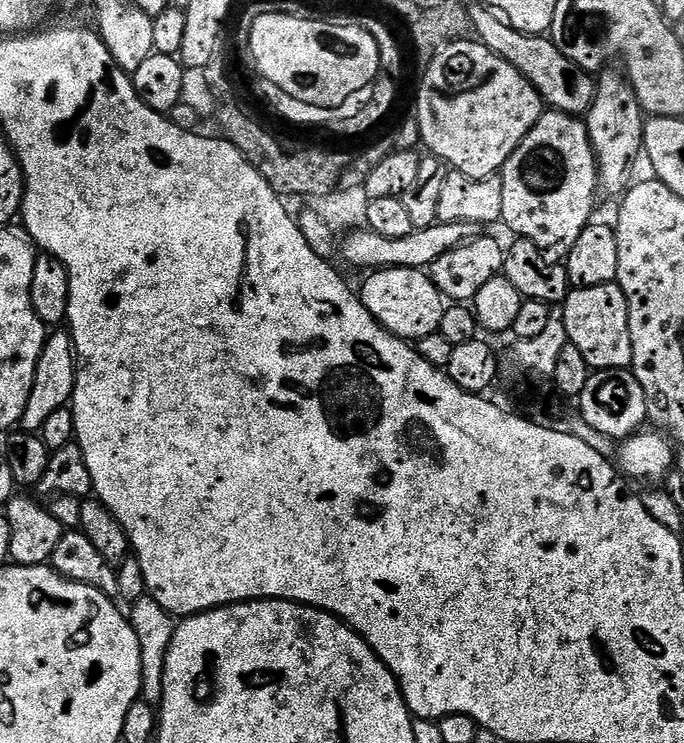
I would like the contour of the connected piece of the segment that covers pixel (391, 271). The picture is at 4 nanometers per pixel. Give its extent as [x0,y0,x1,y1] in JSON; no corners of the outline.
[358,268,446,342]

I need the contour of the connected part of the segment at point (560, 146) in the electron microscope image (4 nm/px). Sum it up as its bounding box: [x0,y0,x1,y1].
[499,110,598,265]

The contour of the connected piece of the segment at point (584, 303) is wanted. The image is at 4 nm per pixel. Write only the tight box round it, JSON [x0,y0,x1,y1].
[562,284,631,370]

